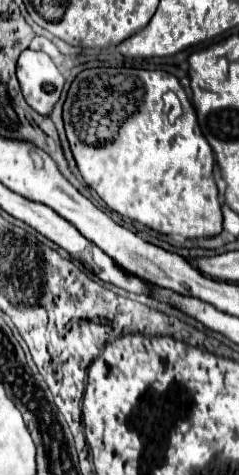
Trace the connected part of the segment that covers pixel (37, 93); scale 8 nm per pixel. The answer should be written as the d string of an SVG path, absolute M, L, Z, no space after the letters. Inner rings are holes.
M25 49L17 61L17 79L29 107L41 115L51 115L61 97L65 77L43 51Z

